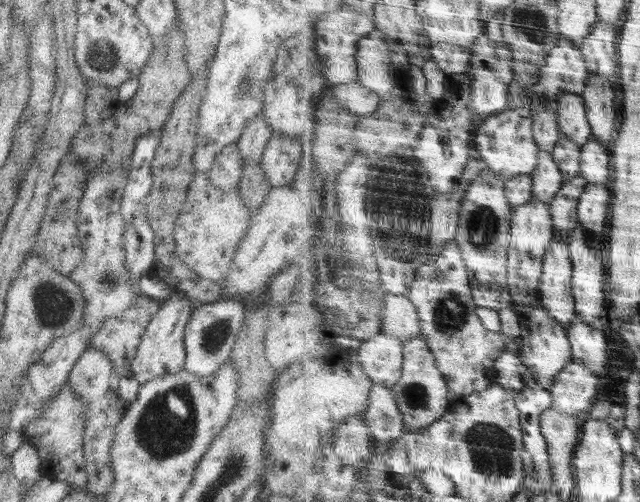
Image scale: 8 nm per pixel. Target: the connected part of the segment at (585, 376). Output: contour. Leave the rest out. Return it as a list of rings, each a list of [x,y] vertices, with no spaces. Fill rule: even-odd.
[[[573,360],[559,374],[552,392],[552,406],[559,412],[586,417],[594,406],[599,388],[599,375],[590,365]]]

